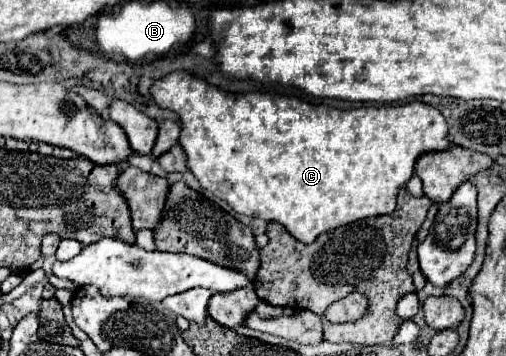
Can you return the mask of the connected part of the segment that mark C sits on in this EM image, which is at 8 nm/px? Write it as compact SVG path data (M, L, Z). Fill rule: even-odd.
M177 70L171 72L163 78L159 78L153 86L151 86L151 96L155 100L155 104L159 108L167 108L179 114L181 120L181 138L179 144L187 156L187 166L193 172L193 176L199 180L199 184L213 192L215 196L219 196L221 200L225 200L237 214L243 216L255 216L261 218L265 222L279 222L287 228L287 232L291 232L293 238L297 238L303 244L311 244L319 234L327 232L327 230L335 230L339 226L357 222L361 218L369 218L369 216L381 216L381 214L391 214L395 210L395 196L397 190L401 186L405 186L409 182L409 178L413 176L413 166L415 160L425 154L425 152L433 152L433 150L445 150L451 146L449 134L447 134L447 122L441 116L441 112L425 102L409 102L409 104L401 104L401 106L361 106L361 108L331 108L327 104L311 104L305 102L297 96L287 96L287 94L275 94L275 92L261 92L261 90L251 90L251 92L225 92L219 90L211 84L207 84L203 78L193 76L185 70Z

